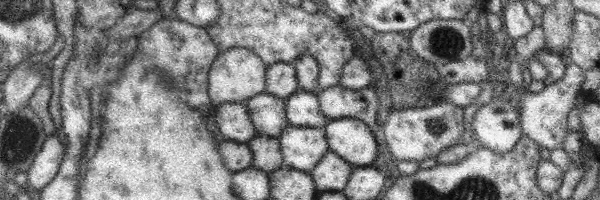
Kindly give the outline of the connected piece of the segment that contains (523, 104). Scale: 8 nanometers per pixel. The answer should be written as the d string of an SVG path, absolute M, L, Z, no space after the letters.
M566 61L563 74L552 84L545 85L539 93L530 91L526 93L524 88L519 85L518 90L521 91L522 95L519 98L517 112L522 133L526 137L532 138L542 149L560 148L570 130L567 115L573 108L582 81L584 81L584 70Z

